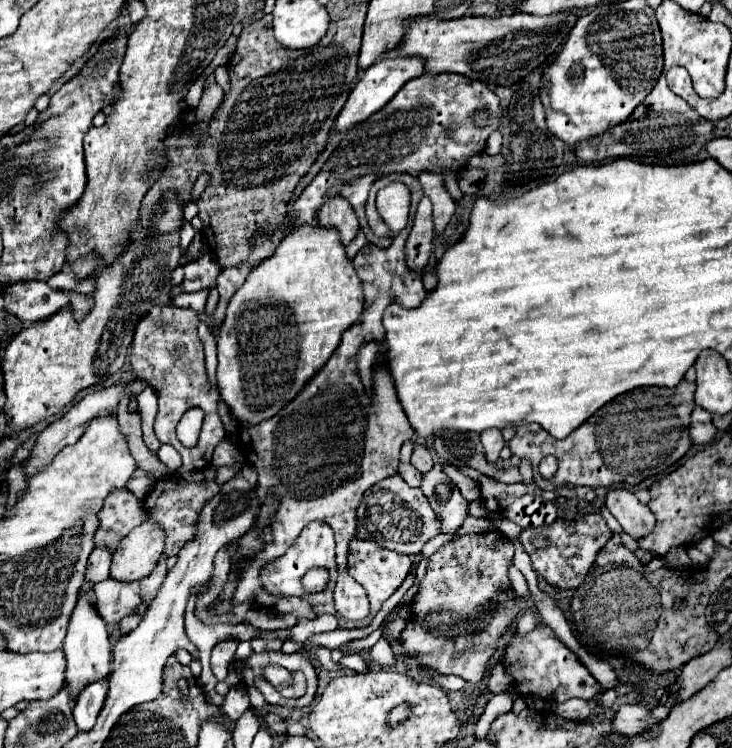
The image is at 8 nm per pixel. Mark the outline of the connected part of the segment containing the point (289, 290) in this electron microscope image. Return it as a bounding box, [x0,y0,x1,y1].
[217,226,363,424]

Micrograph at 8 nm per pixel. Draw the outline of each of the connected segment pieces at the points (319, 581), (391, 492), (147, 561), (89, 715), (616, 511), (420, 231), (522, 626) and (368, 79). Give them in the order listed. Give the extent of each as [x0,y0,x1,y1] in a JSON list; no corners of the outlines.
[[303,570,329,592],[357,476,441,556],[111,518,165,582],[73,682,107,732],[605,488,655,540],[405,198,433,272],[517,610,537,636],[333,56,423,132]]

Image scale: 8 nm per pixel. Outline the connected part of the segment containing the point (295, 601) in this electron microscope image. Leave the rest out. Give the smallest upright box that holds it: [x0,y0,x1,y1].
[272,595,317,620]

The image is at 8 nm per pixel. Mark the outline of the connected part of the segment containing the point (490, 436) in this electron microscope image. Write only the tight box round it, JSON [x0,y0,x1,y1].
[481,430,505,460]

